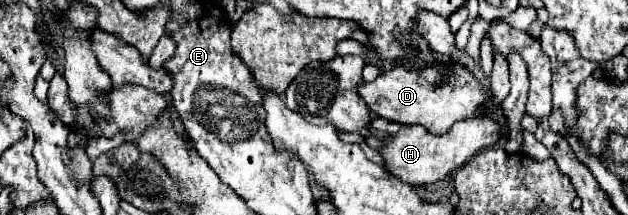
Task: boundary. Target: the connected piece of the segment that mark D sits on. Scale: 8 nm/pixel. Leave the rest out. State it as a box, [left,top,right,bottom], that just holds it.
[357,63,489,135]

